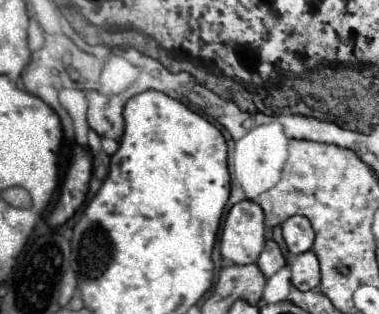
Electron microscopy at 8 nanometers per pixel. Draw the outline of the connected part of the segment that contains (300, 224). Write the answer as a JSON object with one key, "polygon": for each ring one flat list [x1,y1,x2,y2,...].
{"polygon":[[295,215,283,223,283,237,285,237,289,253,299,255,299,253,305,253,313,247,315,231,313,231,311,221,307,217]]}

